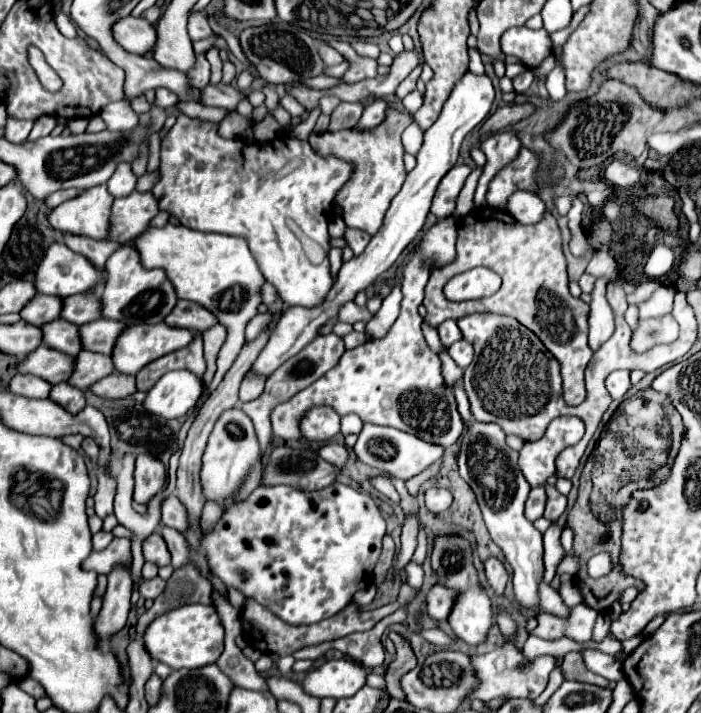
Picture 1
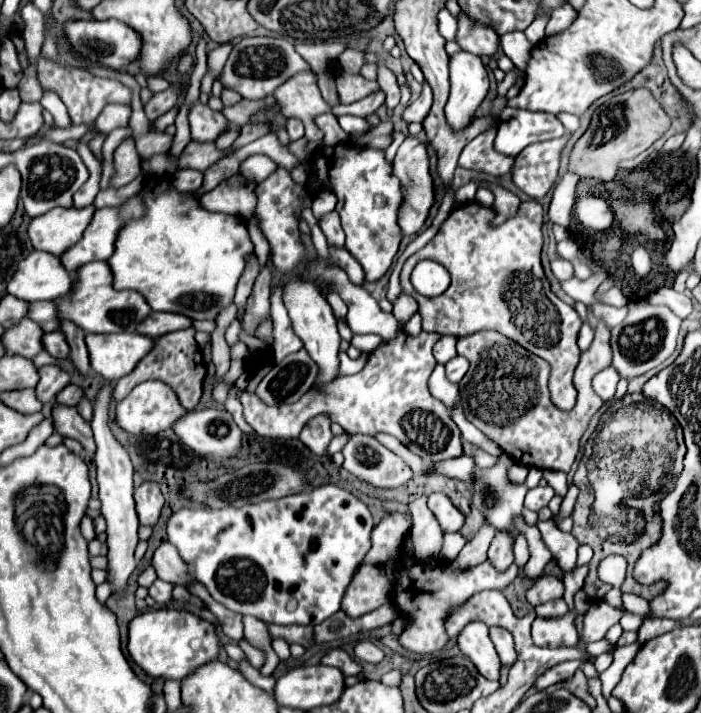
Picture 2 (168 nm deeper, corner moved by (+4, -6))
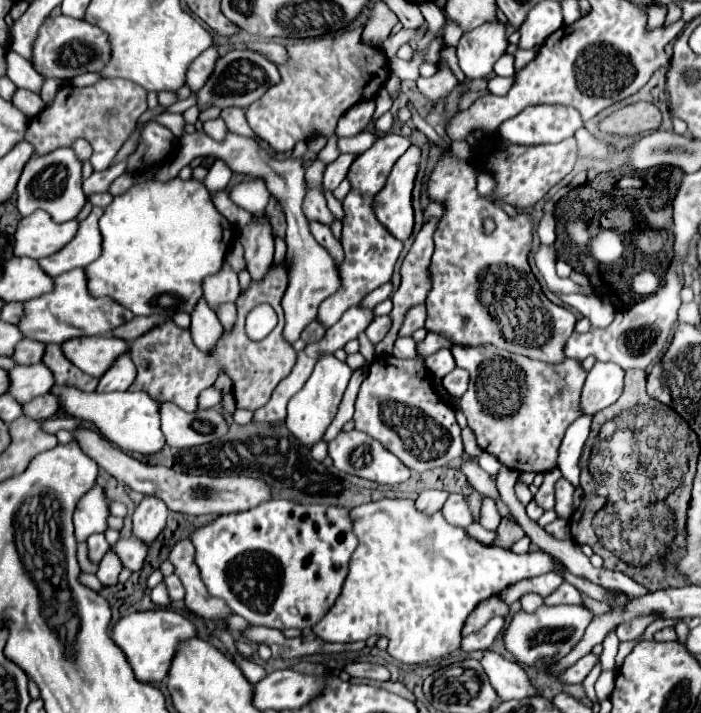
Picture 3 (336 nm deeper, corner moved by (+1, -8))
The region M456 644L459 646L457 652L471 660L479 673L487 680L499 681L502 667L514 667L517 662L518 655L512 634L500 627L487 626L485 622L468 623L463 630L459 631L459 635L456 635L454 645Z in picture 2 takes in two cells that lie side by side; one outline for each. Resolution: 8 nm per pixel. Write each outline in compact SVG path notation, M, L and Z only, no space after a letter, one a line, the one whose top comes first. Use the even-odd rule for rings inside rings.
M485 622L468 623L456 635L454 645L459 646L457 652L471 660L487 680L499 681L502 666L489 630L490 626Z
M490 627L492 644L494 644L496 652L500 658L500 665L514 667L517 662L517 651L514 647L514 638L509 631L500 627Z

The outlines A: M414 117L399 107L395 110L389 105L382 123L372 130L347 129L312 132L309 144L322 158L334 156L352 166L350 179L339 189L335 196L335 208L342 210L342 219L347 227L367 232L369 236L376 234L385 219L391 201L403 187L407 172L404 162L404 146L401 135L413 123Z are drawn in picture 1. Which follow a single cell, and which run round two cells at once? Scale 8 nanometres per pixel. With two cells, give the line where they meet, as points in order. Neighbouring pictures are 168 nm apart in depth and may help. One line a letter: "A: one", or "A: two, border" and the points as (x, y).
A: one

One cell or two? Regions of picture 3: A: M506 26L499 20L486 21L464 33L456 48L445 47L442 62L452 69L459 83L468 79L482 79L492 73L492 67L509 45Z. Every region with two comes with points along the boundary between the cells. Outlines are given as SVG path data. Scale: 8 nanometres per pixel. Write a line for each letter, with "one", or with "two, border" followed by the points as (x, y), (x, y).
A: two, border (455, 48), (458, 66), (466, 77)

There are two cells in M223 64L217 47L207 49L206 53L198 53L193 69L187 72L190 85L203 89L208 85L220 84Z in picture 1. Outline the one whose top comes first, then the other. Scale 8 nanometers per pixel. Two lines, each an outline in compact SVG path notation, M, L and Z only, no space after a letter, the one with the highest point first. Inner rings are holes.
M215 47L214 49L207 49L204 56L205 59L208 60L208 64L210 64L210 80L208 85L220 84L222 80L222 67L224 61L222 61L222 57L220 57L219 48Z
M204 53L196 55L196 63L191 71L188 71L190 85L195 88L203 89L208 86L210 80L210 64L205 59Z

